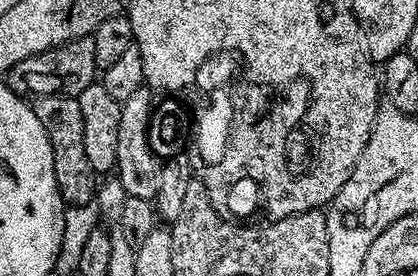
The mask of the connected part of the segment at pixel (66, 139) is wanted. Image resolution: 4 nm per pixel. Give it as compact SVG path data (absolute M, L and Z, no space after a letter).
M37 97L31 102L34 115L46 127L50 151L54 151L54 179L65 206L93 204L98 188L98 174L86 159L82 139L82 107L75 97Z

